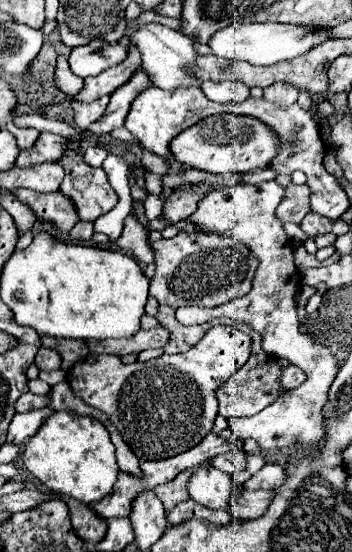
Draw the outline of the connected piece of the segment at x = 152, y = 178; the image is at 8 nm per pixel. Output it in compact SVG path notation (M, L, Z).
M144 170L144 180L146 180L146 190L148 190L150 194L156 194L162 201L166 200L161 193L162 188L160 188L160 176L158 176L158 174Z

